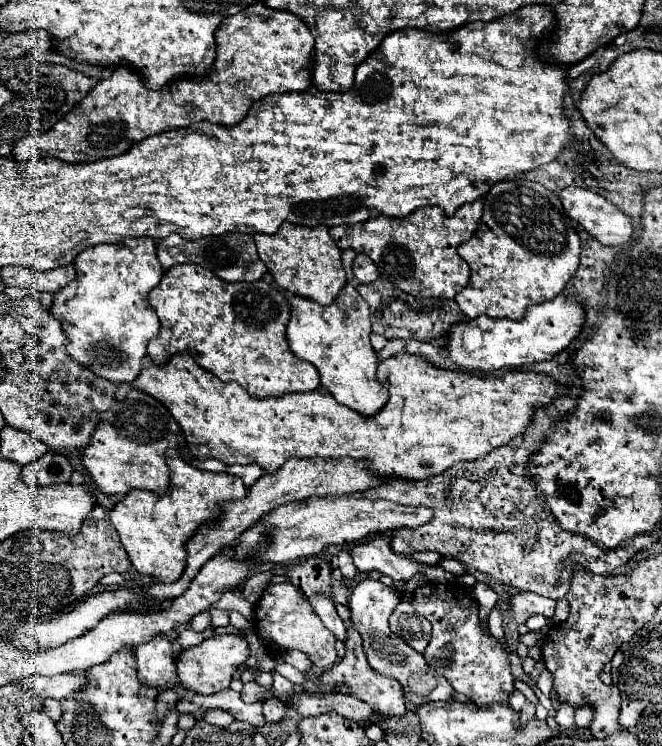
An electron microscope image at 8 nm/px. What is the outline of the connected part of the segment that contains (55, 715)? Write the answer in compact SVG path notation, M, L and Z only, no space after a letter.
M48 698L46 700L46 704L44 704L44 712L52 718L52 720L60 720L62 718L62 702L60 700L52 700L52 698Z

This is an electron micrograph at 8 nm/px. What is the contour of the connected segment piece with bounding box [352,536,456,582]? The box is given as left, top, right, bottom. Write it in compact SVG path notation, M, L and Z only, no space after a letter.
M376 536L374 540L366 544L356 544L352 548L352 558L360 572L378 570L382 574L388 574L396 582L410 580L416 574L424 574L430 582L454 582L456 580L450 572L442 570L438 564L430 566L430 564L410 560L406 556L394 554L384 536Z

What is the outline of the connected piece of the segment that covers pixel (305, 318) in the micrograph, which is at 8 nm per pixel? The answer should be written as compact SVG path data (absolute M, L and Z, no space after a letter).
M348 280L338 300L330 306L322 306L302 296L292 296L290 306L292 318L286 332L290 350L316 366L322 386L330 390L340 404L360 416L376 416L388 400L388 390L376 380L378 358L370 346L370 312L364 298L354 290L352 280Z

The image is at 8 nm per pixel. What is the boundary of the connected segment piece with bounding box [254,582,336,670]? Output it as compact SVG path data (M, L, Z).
M290 582L282 584L270 584L254 608L254 624L260 628L262 638L266 644L272 644L274 648L282 650L300 650L304 652L312 664L320 670L330 668L336 662L336 638L334 634L322 624L322 620L314 614L310 608L310 602L306 598L298 596L298 590Z

